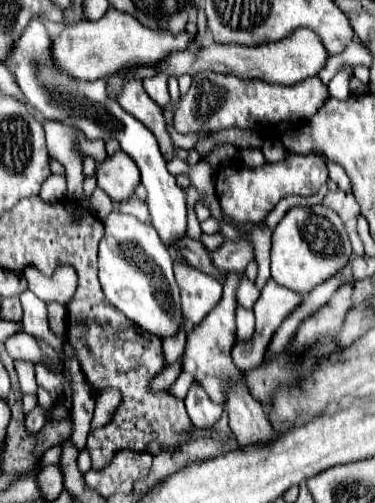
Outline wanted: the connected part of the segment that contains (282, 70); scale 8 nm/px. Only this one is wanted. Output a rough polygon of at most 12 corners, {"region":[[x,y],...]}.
{"region":[[297,28],[261,44],[207,44],[171,52],[159,66],[107,78],[123,82],[197,72],[293,86],[327,62],[319,36]]}

